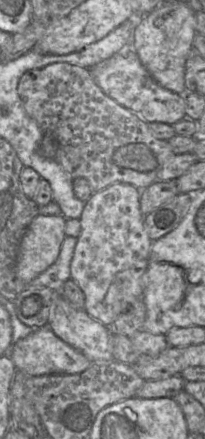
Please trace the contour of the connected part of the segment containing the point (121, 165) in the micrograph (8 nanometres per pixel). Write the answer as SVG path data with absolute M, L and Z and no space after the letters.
M53 63L30 70L20 78L17 92L27 115L55 140L57 150L54 160L73 179L85 178L93 193L114 183L127 183L144 190L157 180L157 174L167 160L176 155L167 140L154 136L147 122L105 95L87 68Z

